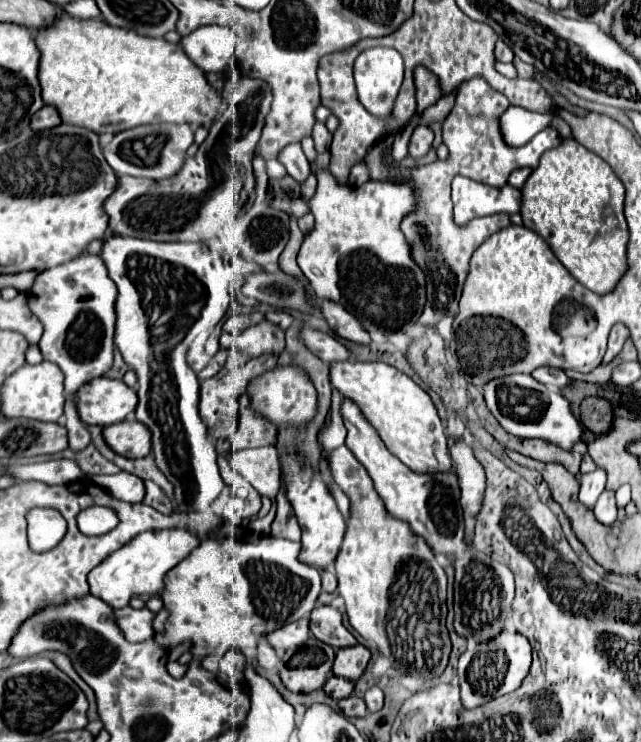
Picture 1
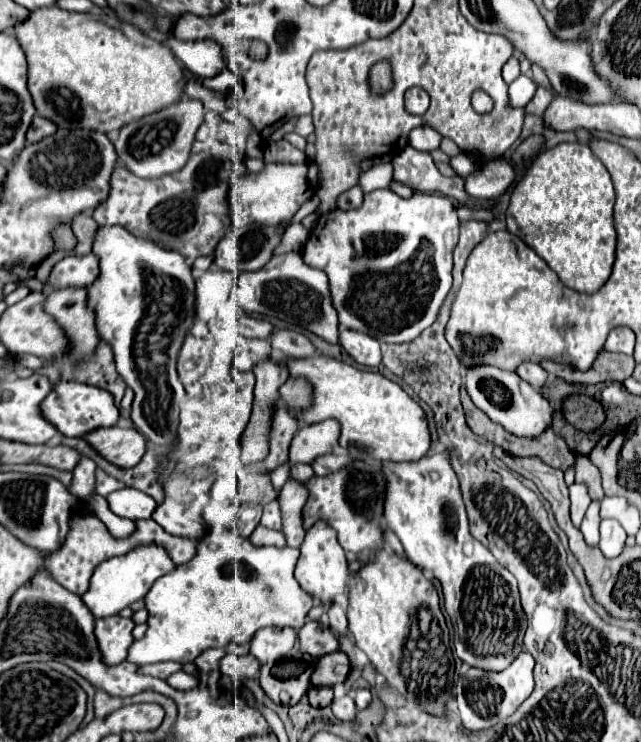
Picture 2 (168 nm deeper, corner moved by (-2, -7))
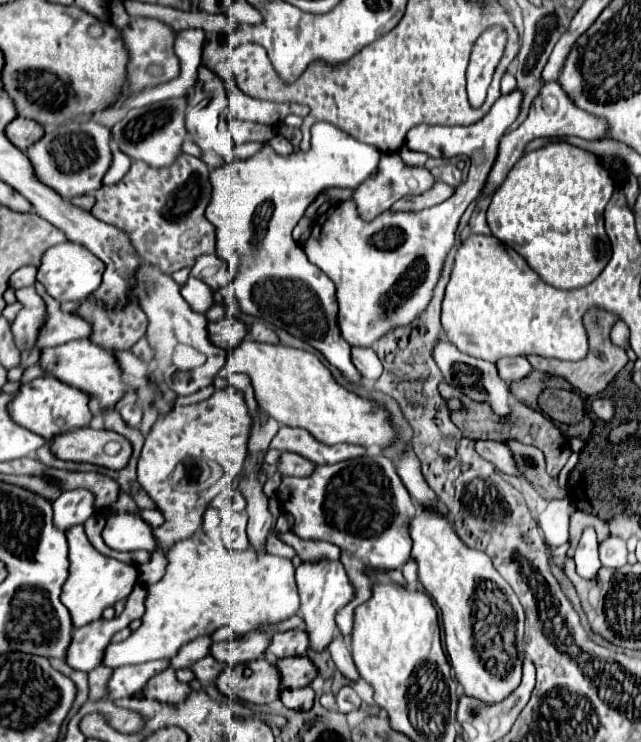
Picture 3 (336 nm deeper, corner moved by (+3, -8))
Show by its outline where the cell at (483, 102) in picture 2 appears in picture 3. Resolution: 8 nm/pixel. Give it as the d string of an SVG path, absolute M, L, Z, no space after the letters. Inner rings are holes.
M492 26L480 34L480 38L472 48L466 80L468 80L468 100L474 108L482 106L486 98L486 90L502 58L506 40L508 40L506 30L502 26Z

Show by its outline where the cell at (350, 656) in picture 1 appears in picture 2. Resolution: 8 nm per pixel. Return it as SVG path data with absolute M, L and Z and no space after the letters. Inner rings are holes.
M343 651L329 653L325 657L319 657L315 673L311 675L311 683L333 687L337 683L345 683L345 679L349 677L349 671L351 671L351 663Z

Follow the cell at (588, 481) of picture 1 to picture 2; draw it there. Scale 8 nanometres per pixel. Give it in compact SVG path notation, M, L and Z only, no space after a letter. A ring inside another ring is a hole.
M591 501L591 505L587 507L587 513L583 517L583 523L581 523L581 533L587 541L587 545L597 545L599 543L599 503L601 501Z

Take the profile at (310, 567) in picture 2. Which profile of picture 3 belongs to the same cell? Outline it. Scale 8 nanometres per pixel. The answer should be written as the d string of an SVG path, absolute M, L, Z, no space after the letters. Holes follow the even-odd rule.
M316 562L316 564L300 564L296 570L296 584L298 584L298 592L300 592L300 610L298 616L302 616L304 624L306 624L306 634L308 634L308 642L312 650L322 652L328 648L336 624L334 624L334 616L340 608L344 608L352 598L354 598L354 586L350 584L346 570L342 568L340 562Z

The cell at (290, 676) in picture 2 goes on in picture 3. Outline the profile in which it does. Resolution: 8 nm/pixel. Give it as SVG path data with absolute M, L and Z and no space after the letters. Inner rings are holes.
M264 658L250 664L238 664L224 670L216 686L232 700L250 704L270 704L280 696L280 674L276 666ZM244 668L250 670L244 676Z

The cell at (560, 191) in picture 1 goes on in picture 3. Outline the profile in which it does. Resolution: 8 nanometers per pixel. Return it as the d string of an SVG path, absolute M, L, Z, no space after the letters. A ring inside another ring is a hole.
M552 142L524 154L494 192L486 210L492 234L512 246L538 276L554 288L588 286L612 256L602 212L612 198L614 182L586 150Z

